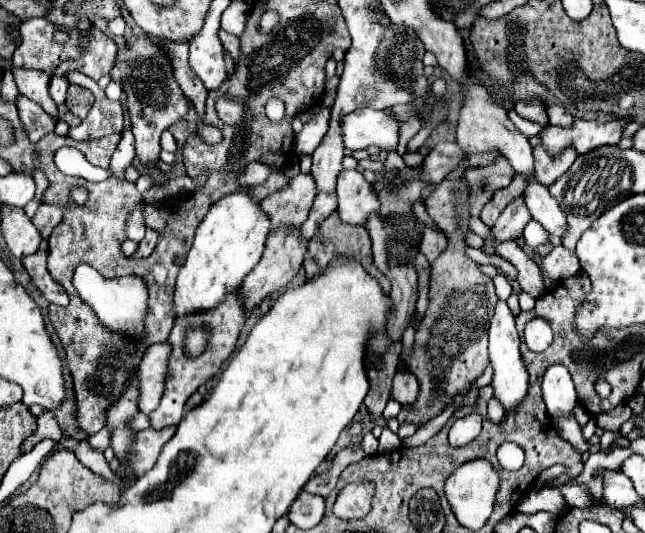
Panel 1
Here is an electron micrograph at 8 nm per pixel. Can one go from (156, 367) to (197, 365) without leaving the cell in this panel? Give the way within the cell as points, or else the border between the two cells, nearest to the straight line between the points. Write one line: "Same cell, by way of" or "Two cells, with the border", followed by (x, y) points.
Two cells, with the border (148, 415), (157, 409), (160, 399), (163, 397), (168, 372), (168, 361), (171, 353), (171, 343), (168, 341)

